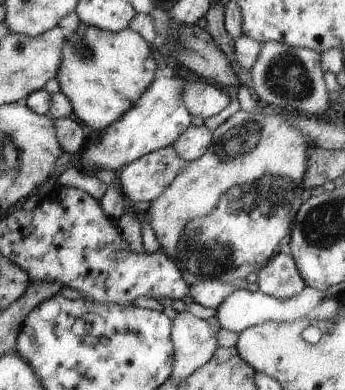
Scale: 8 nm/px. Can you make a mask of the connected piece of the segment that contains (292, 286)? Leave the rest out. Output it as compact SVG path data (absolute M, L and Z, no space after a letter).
M276 253L257 274L259 291L277 299L293 297L307 285L290 253Z

